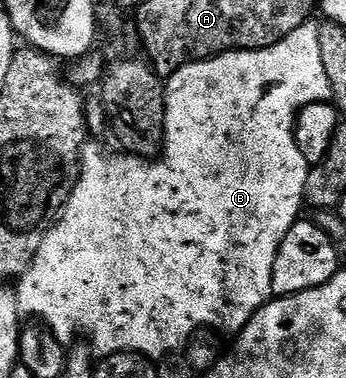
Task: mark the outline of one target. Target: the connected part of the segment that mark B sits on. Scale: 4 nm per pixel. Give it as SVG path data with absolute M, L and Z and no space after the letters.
M314 23L296 27L292 35L280 39L280 43L267 49L239 49L233 53L222 53L218 57L208 57L205 61L182 65L168 78L165 87L166 143L162 146L160 156L151 161L133 155L117 157L109 153L98 139L87 140L82 146L78 182L74 184L68 203L62 208L62 216L47 231L28 271L16 285L18 306L23 315L30 319L40 319L41 324L50 329L59 343L65 346L75 340L74 329L83 333L89 348L99 358L110 357L114 353L138 353L151 359L166 357L170 353L179 352L197 329L237 335L254 314L271 300L272 267L276 263L276 251L280 251L284 235L288 235L288 231L300 219L301 213L298 212L304 209L306 184L312 168L304 155L300 155L294 122L304 107L317 101L330 101L328 74L320 60L320 31Z

